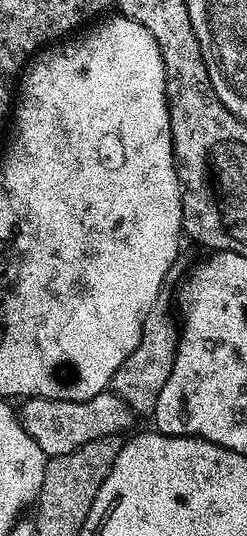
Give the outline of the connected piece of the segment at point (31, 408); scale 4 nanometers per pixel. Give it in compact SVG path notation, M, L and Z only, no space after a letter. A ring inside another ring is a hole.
M105 391L94 395L94 399L85 401L59 401L58 399L42 399L30 397L19 406L20 422L26 427L30 439L38 443L38 447L47 458L58 455L70 455L82 443L90 443L94 439L102 439L106 435L124 435L129 432L134 414L132 408L117 397L115 392Z

